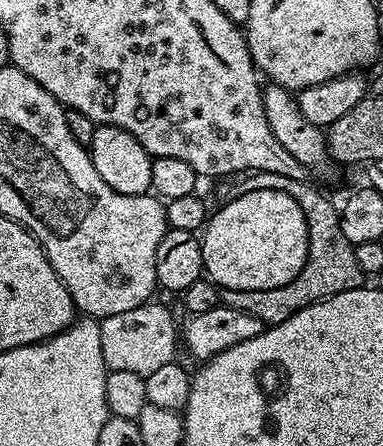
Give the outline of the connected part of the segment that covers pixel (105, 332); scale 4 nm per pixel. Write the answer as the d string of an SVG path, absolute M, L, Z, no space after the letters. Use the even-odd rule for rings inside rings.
M149 302L99 321L103 360L109 371L129 370L146 377L159 367L173 363L176 344L178 348L178 324L176 328L171 312L164 305L156 303Z

